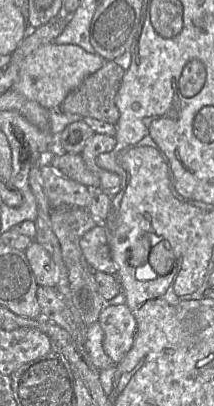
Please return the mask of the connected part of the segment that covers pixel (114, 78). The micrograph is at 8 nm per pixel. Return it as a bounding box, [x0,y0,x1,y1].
[59,60,124,125]

